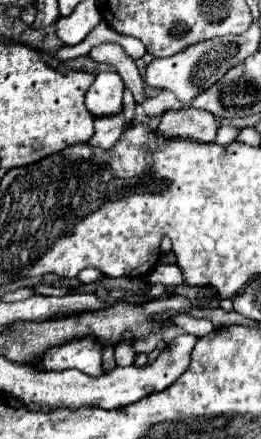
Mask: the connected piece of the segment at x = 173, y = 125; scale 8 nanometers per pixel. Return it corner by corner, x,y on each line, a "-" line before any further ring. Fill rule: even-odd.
189,106
181,110
167,110
161,118
157,132
169,138
183,136
199,142
213,142
217,136
217,128
219,128
217,116

